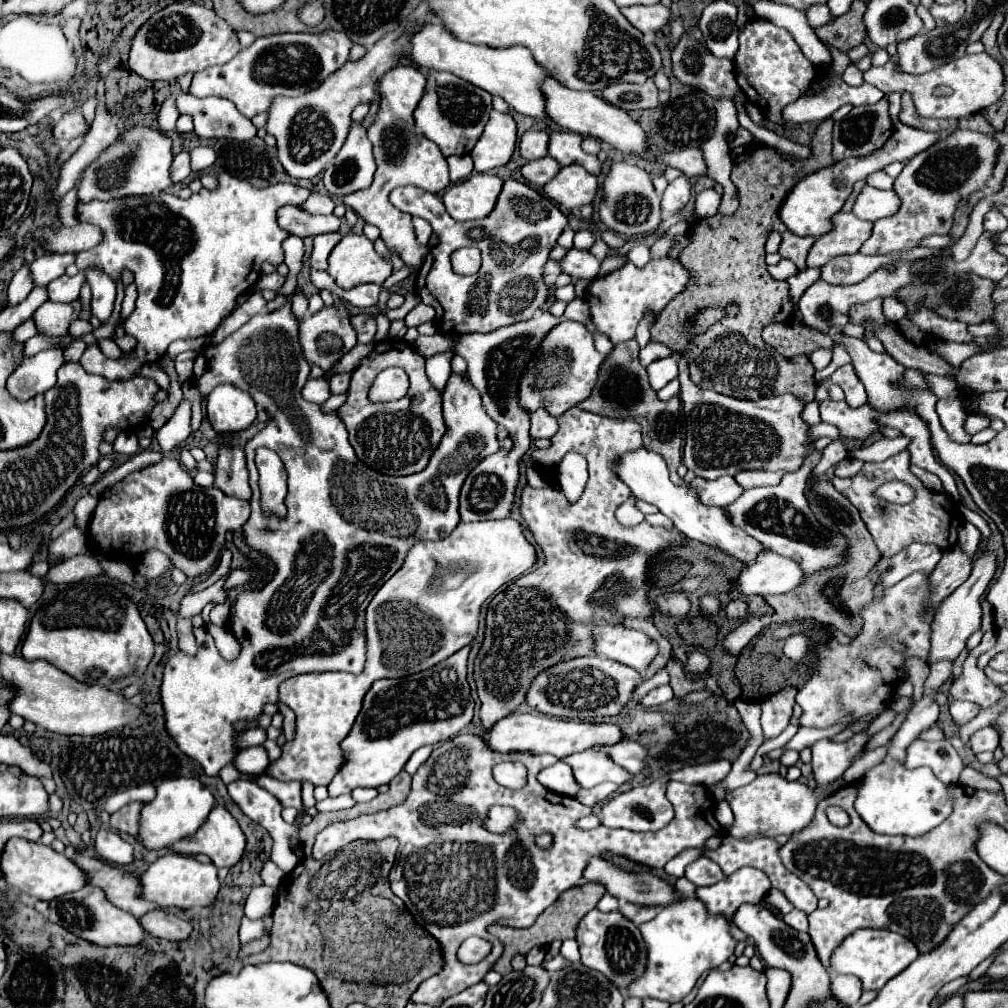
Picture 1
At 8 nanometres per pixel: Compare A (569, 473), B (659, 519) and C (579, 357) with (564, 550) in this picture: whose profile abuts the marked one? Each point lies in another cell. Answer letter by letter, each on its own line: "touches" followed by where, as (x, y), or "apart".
A: touches (587, 479)
B: touches (660, 526)
C: touches (566, 410)

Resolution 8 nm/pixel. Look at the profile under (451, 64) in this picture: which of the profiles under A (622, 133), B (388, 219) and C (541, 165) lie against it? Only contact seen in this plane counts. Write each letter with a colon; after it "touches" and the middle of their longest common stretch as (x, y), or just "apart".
A: touches (543, 95)
B: touches (418, 67)
C: apart

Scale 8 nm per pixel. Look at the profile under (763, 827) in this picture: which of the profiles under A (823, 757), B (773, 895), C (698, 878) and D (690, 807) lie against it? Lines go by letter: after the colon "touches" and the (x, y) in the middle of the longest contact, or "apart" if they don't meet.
A: touches (825, 783)
B: apart
C: apart
D: touches (746, 839)

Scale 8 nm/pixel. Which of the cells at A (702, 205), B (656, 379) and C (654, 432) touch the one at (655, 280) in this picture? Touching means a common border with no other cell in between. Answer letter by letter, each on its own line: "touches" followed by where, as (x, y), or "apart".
A: apart
B: apart
C: touches (623, 341)

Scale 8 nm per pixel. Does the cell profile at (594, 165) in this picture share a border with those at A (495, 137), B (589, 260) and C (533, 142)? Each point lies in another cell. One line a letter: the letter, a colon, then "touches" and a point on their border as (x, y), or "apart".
A: apart
B: apart
C: touches (548, 144)

